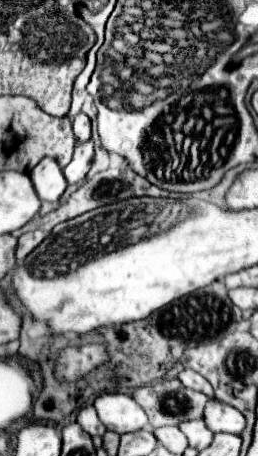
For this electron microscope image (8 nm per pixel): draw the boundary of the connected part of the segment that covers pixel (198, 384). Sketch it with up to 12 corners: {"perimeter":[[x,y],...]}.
{"perimeter":[[184,369],[178,379],[184,387],[214,397],[212,385],[200,373]]}

